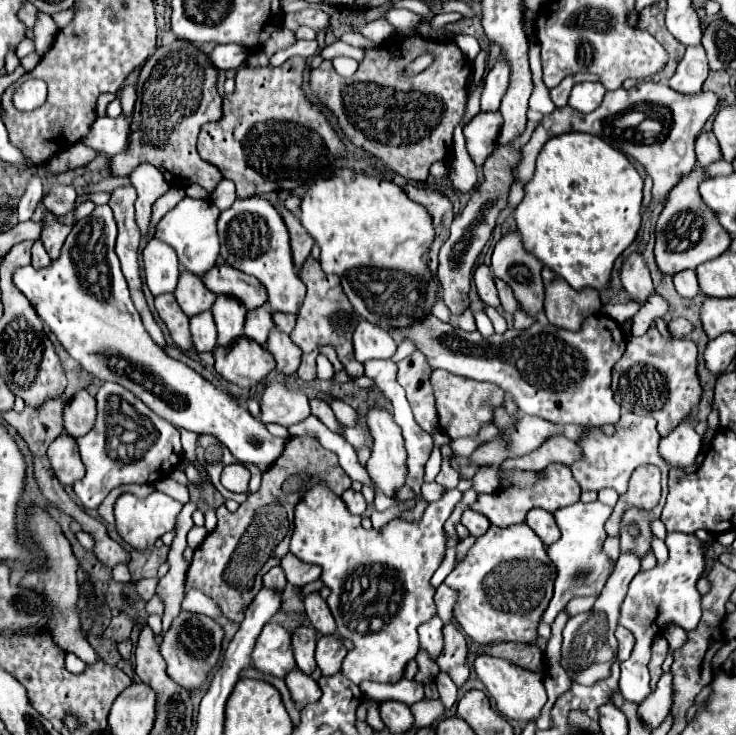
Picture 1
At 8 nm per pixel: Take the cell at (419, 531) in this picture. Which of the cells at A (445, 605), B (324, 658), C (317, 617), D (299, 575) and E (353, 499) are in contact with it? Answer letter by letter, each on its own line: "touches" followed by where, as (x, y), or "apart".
A: touches (434, 601)
B: touches (343, 661)
C: touches (331, 615)
D: touches (307, 562)
E: touches (347, 507)

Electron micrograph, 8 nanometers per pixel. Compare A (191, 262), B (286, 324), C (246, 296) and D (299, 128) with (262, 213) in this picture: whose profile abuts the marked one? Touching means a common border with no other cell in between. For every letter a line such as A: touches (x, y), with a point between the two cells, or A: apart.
A: touches (217, 232)
B: touches (284, 313)
C: touches (253, 276)
D: touches (248, 196)

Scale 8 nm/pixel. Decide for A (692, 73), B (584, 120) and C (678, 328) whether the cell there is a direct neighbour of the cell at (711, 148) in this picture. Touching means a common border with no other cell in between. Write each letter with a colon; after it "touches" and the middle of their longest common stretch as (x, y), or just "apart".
A: apart
B: touches (694, 148)
C: apart

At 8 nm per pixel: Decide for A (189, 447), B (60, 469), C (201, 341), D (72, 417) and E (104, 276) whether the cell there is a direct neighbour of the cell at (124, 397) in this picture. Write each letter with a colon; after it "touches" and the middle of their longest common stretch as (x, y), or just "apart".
A: touches (181, 445)
B: touches (81, 460)
C: apart
D: touches (95, 417)
E: touches (143, 402)

